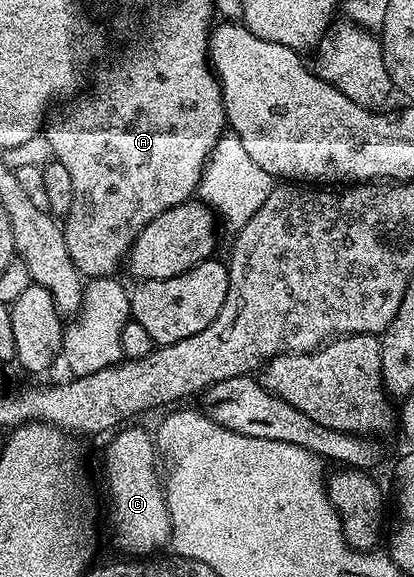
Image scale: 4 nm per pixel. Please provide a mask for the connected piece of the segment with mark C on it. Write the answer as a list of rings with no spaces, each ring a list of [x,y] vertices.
[[[135,426],[116,431],[110,437],[111,445],[107,448],[107,484],[111,487],[111,532],[115,535],[115,544],[121,551],[131,552],[127,554],[135,558],[151,558],[168,547],[171,539],[171,515],[167,509],[160,469],[159,472],[155,469],[156,441],[152,433],[150,436],[145,429],[131,427]]]

